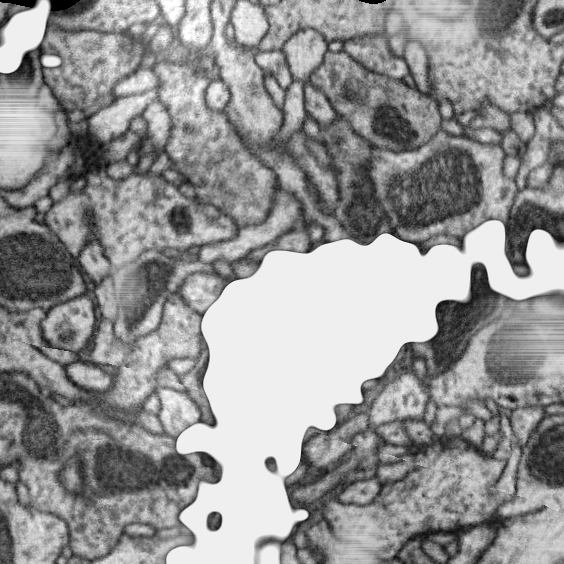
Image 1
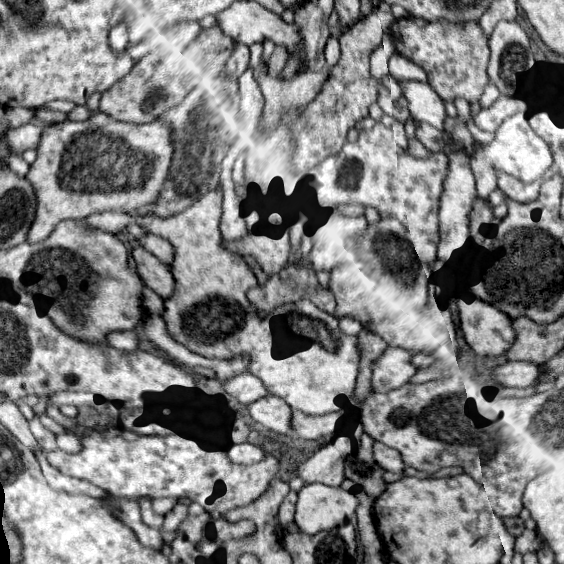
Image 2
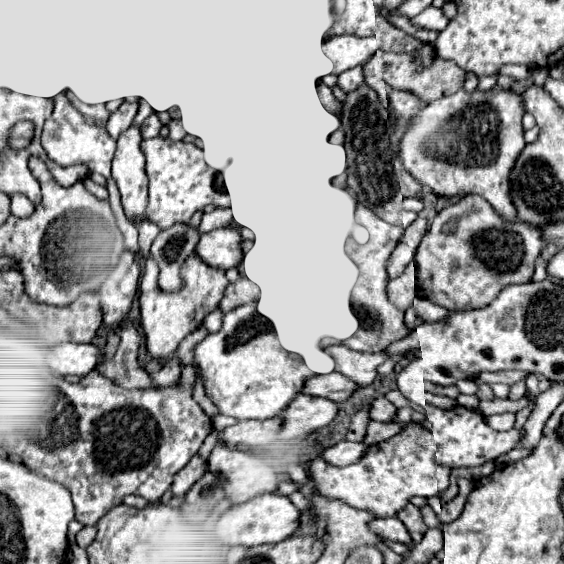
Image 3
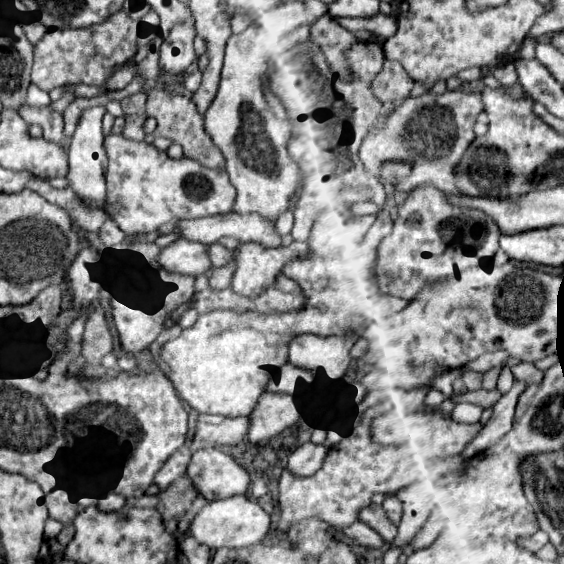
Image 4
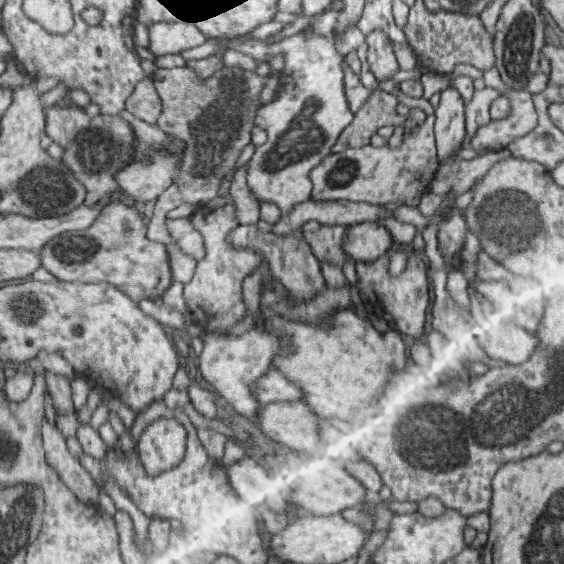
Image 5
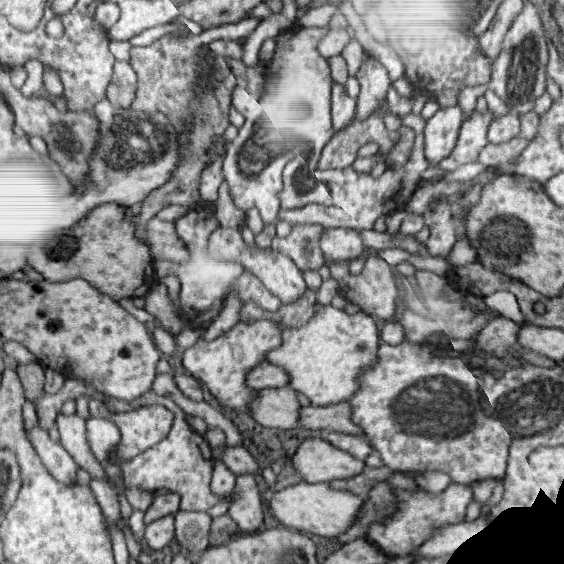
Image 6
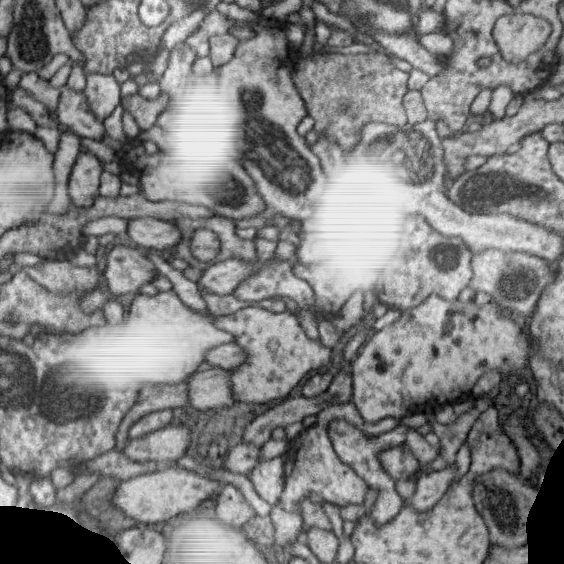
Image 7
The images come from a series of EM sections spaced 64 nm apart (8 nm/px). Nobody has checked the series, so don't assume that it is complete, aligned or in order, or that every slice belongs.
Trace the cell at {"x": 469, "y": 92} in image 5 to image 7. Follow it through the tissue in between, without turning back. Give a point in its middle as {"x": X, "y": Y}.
{"x": 39, "y": 34}

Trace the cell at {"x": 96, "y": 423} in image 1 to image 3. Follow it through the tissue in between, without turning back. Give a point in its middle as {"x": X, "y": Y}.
{"x": 102, "y": 443}

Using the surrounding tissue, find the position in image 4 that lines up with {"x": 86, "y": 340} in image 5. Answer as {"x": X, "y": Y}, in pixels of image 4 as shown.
{"x": 460, "y": 336}

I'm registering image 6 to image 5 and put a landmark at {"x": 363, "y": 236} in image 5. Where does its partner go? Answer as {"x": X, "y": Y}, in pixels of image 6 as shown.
{"x": 330, "y": 238}

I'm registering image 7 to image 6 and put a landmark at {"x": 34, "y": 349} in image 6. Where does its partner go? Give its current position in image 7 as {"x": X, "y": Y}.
{"x": 464, "y": 382}

